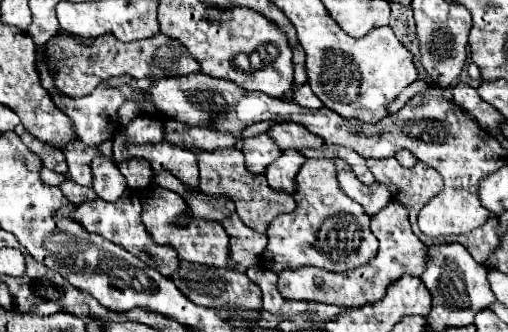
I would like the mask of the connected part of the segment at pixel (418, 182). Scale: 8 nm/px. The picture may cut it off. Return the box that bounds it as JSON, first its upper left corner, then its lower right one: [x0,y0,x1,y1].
[368,157,454,245]

